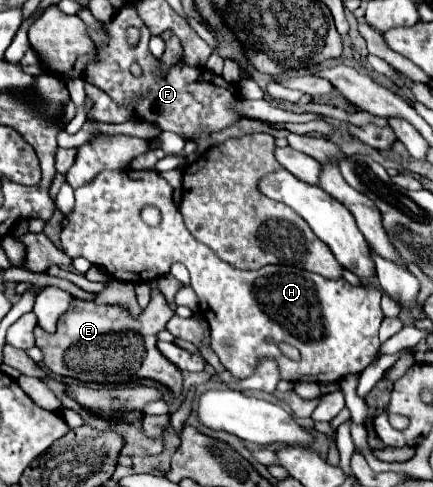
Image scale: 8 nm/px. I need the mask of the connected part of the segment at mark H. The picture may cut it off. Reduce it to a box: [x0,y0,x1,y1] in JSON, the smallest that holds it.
[61,170,383,382]

